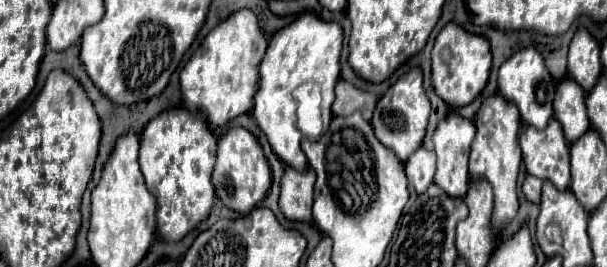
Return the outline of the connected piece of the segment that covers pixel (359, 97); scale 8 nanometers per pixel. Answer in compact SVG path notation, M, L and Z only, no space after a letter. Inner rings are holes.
M340 79L336 83L336 99L332 105L332 113L334 115L350 115L354 111L360 111L366 119L370 119L374 113L376 101L378 101L376 95L362 91L358 87L354 87L352 83Z

